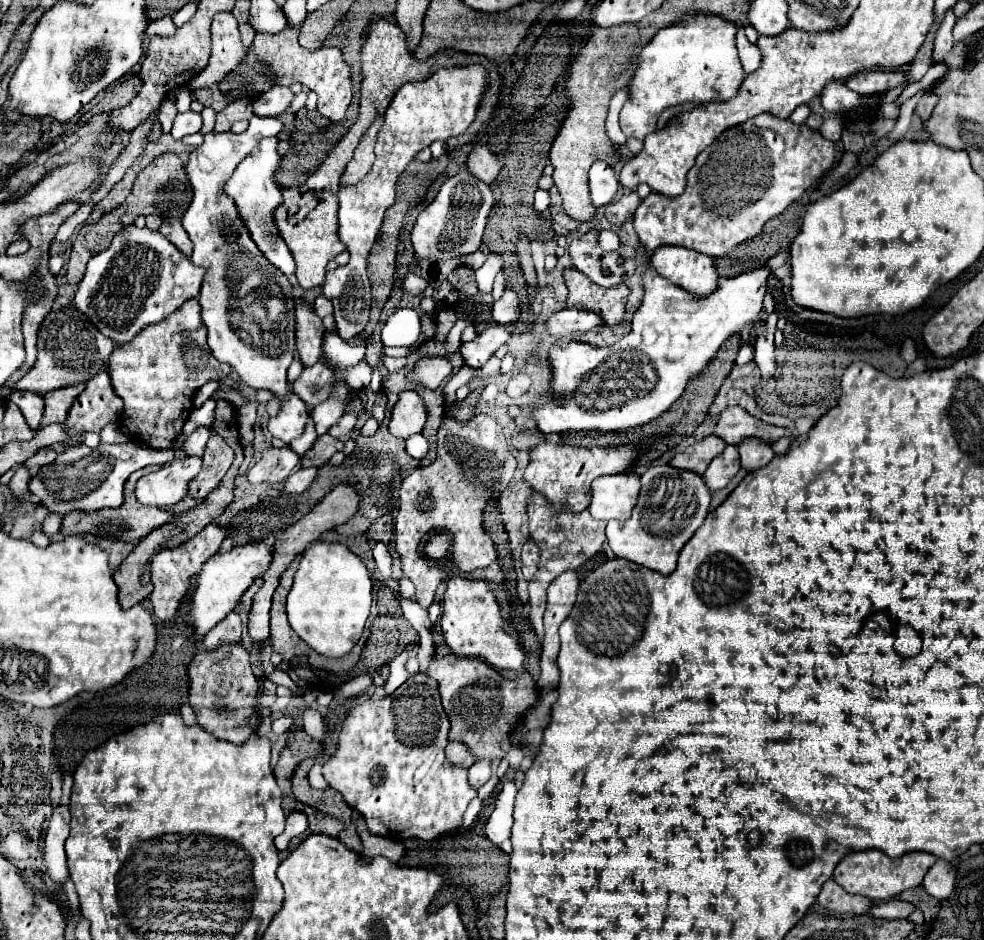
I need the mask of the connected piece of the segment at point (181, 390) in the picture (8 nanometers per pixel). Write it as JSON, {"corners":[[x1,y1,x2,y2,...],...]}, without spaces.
{"corners":[[195,298,187,300,179,310,175,310,175,314,167,316,163,322,155,326,147,326,147,330,143,330,143,334,137,334,137,338,131,340,129,346,119,346,115,348,115,354,111,354,111,362,109,362,111,382,115,394,125,402,125,410,121,412,119,426,127,428,129,436,137,442,143,442,153,448,169,448,171,440,175,440,181,434,183,424,187,422,193,410,191,398,195,390,199,390,209,380,227,378,229,372,231,368,215,360,215,356,211,354,205,342,205,324,201,320,199,302]]}

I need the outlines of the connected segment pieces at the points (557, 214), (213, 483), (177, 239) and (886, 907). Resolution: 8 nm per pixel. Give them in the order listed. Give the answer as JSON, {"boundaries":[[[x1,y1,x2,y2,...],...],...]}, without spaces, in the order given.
{"boundaries":[[[551,186,551,188,549,188,549,194,551,194,551,210,549,210,551,218,553,218,557,224,561,224,561,226,565,226,565,228,569,228,569,230,575,230,575,226,579,226,579,222,575,222,573,218,569,218,569,216,565,214,563,204,561,204,561,196,559,196,557,188]],[[213,432,211,438,209,438,209,442,207,442,207,446,205,446,203,470,191,482,189,494,195,500,205,500,205,496,213,488,217,488,217,484,221,482,221,478,229,470,231,462,233,462,233,450,223,442,223,438,219,438,219,434]],[[163,218,163,224,161,224,159,232,161,232,169,242,173,242,185,256,191,256,193,246,191,246,191,240,187,238,187,232,183,230,179,218]],[[889,900,889,902,879,902,875,908,871,908,871,916,875,918,907,918,915,910,913,904,901,902,901,900]]]}

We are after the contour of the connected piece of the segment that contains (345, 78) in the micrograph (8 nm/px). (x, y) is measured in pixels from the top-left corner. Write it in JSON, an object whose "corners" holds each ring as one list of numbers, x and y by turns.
{"corners":[[285,28,277,34,257,32,257,36,253,40,253,52,255,52,259,64,265,66,263,74,273,76,273,84,289,86,293,82,301,82,303,86,307,86,309,90,313,90,319,96,319,100,317,100,319,114,327,116,333,124,337,124,345,118,345,112,347,112,347,108,351,104,351,96,353,96,349,66,345,64,339,48,321,47,321,50,317,50,317,52,307,52,299,46,297,36,299,36,299,30,295,30,295,28]]}

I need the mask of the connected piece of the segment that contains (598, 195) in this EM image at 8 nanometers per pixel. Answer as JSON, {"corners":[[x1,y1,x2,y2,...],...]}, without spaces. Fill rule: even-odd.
{"corners":[[595,162,589,170,589,190,591,190,591,200,595,202,597,208,609,204,613,196,619,190,619,180,613,172,613,168,607,162]]}

